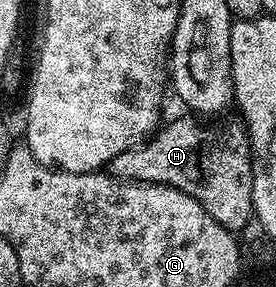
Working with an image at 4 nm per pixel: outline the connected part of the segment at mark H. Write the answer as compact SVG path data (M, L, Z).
M189 115L177 117L173 122L162 124L152 137L137 146L128 149L109 162L107 169L112 176L121 178L122 181L146 181L156 185L170 185L187 195L194 197L225 229L230 231L244 231L254 220L253 211L253 151L249 147L249 134L246 133L244 124L229 125L217 141L201 141L201 129L196 125L194 118Z

